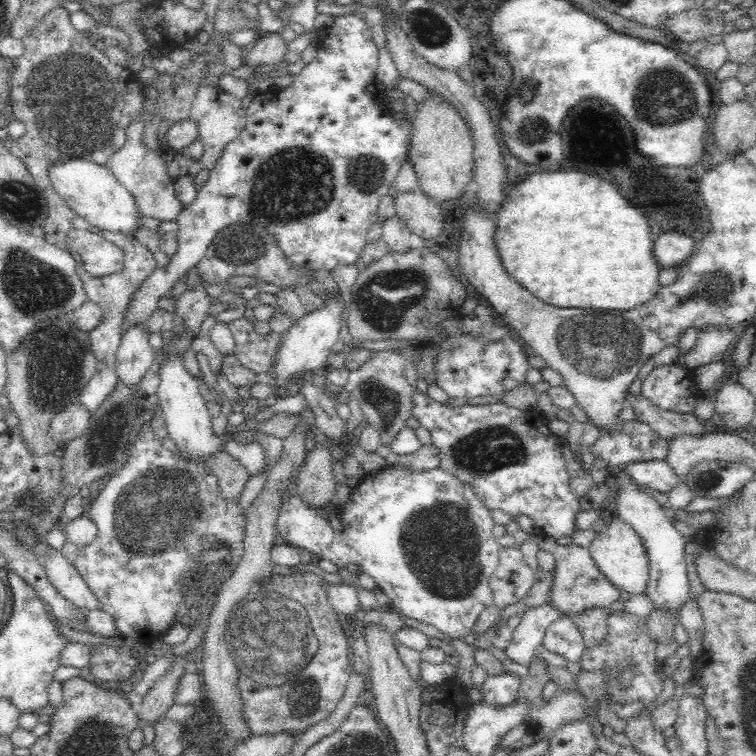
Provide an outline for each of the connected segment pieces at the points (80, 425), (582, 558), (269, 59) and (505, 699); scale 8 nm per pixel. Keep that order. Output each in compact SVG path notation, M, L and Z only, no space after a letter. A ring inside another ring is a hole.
M79 403L68 404L65 410L58 412L49 425L49 436L54 441L70 443L80 437L89 426L92 414L84 405Z
M540 535L539 548L543 548L553 554L555 558L555 572L549 600L558 609L563 610L566 617L586 610L586 608L606 608L620 598L620 590L605 574L599 570L593 561L589 547L579 546L576 543L560 545L555 539Z
M282 32L268 33L257 37L256 41L249 47L246 56L245 70L257 67L259 64L278 64L285 60L288 44L283 40Z
M507 671L485 678L480 686L482 700L492 706L506 706L517 700L521 677Z

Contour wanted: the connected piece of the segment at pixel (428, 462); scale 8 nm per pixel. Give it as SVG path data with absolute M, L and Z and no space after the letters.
M432 444L422 446L413 454L398 455L392 452L388 446L379 446L375 453L386 459L387 465L405 466L412 470L430 470L430 468L438 468L440 466L440 453L438 448Z

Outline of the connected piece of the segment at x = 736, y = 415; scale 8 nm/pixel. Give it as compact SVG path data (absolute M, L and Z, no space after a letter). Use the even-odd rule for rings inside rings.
M725 379L725 384L718 390L715 406L724 430L740 432L751 426L755 399L740 383Z

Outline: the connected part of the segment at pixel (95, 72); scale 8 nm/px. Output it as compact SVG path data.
M52 8L48 14L42 16L28 37L20 39L24 46L24 52L20 56L9 61L9 83L11 84L11 118L24 122L26 133L24 136L13 139L9 149L19 158L32 175L32 179L45 192L49 202L49 211L41 228L45 232L46 242L69 251L66 235L72 229L96 230L86 219L76 214L59 197L53 189L50 176L46 174L48 168L56 161L70 159L86 159L100 166L105 166L107 160L125 144L126 129L136 120L148 119L144 107L146 98L140 90L140 84L128 67L114 64L104 54L104 50L98 50L91 40L78 33L71 24L69 12L62 8Z

